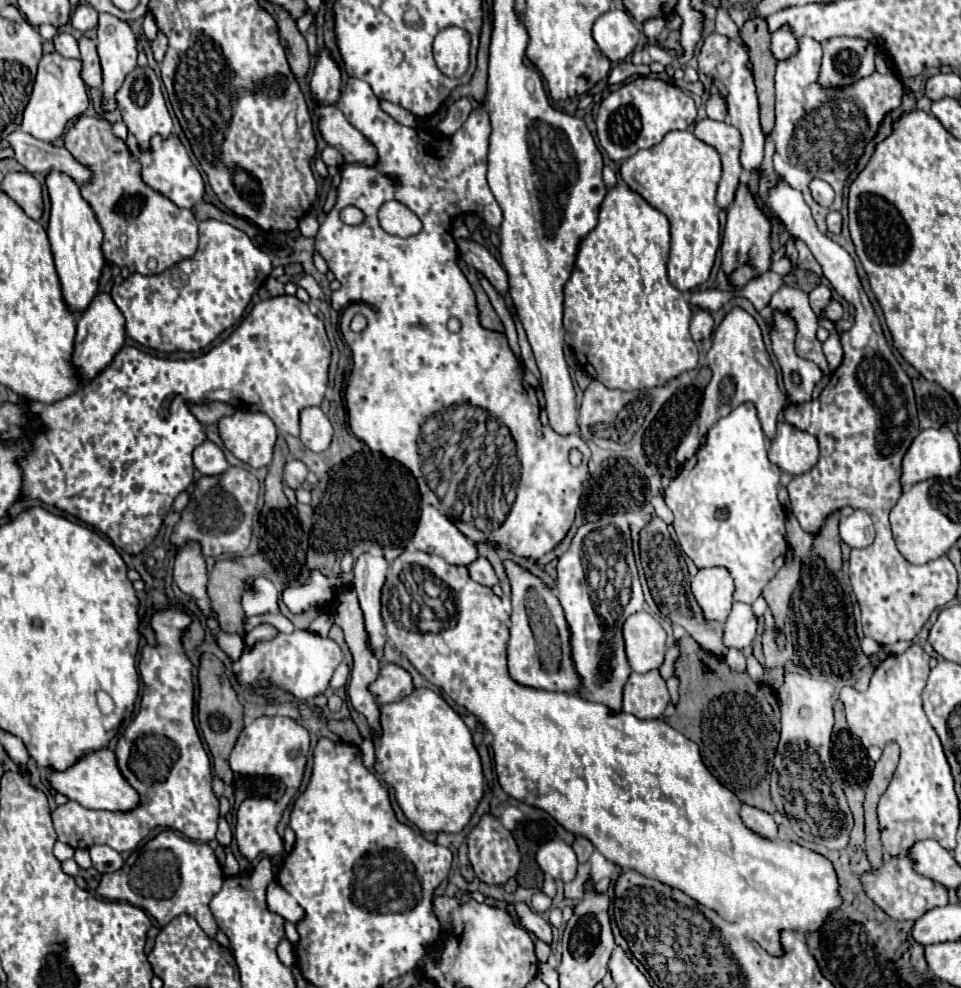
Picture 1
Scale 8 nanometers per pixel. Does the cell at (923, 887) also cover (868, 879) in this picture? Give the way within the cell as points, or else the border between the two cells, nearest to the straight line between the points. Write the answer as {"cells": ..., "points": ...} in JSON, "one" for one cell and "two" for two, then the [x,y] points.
{"cells":"one","points":[[896,877]]}

